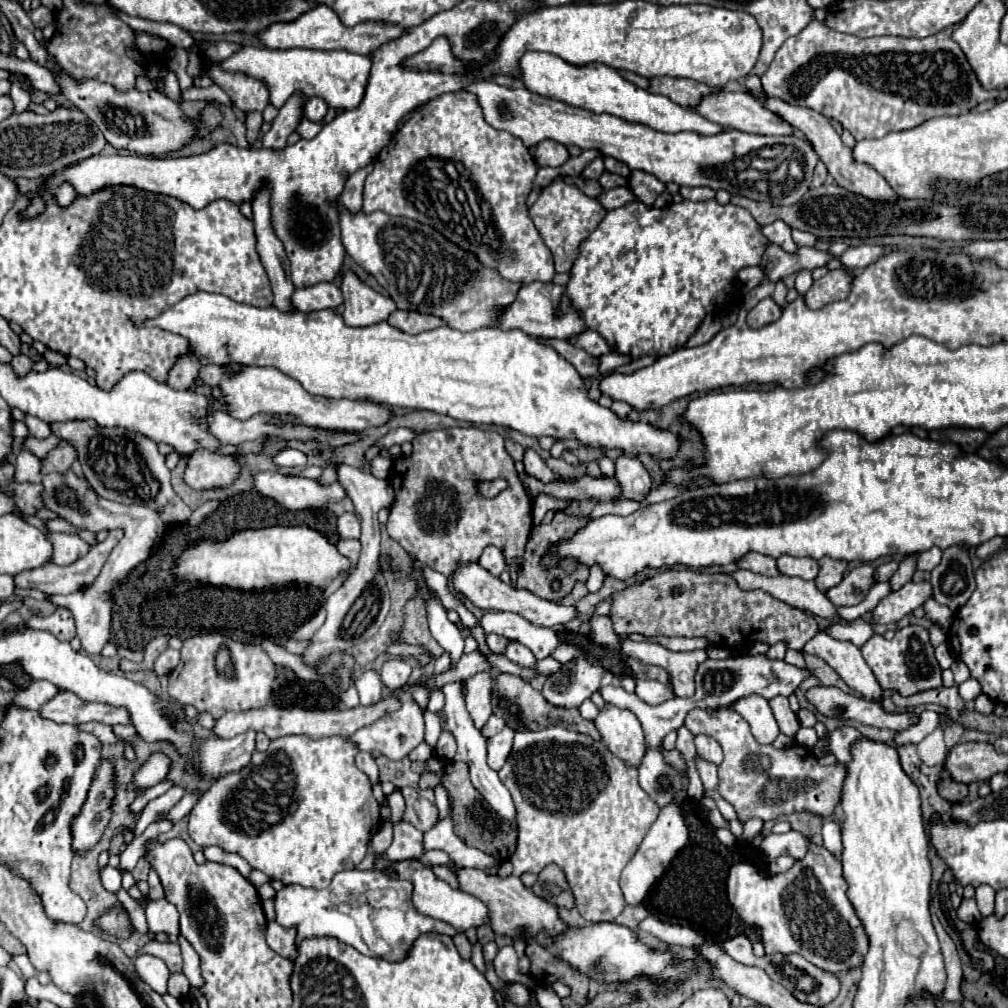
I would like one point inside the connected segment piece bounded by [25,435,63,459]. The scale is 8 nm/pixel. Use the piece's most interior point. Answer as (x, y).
(40, 447)

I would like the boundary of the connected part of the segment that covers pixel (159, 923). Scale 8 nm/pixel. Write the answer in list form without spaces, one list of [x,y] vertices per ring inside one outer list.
[[[167,899],[151,901],[145,909],[145,915],[147,915],[149,931],[153,935],[157,933],[175,935],[175,937],[179,935],[179,913]]]

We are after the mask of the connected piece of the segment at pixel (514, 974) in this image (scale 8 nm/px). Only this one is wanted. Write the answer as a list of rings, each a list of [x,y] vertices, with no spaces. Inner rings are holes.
[[[505,945],[499,949],[497,957],[493,959],[493,967],[495,973],[499,975],[499,979],[507,981],[507,983],[523,983],[527,987],[533,985],[533,979],[529,975],[521,975],[517,969],[517,953],[513,949],[513,945]]]

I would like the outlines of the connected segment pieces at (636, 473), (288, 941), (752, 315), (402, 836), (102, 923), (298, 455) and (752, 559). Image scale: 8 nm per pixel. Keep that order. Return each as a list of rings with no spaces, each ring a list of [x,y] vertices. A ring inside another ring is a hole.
[[[623,455],[615,461],[615,465],[617,465],[615,479],[619,481],[621,497],[633,499],[633,501],[643,501],[649,495],[653,483],[651,483],[649,473],[641,465],[641,461],[637,457]]]
[[[271,921],[267,925],[267,945],[281,957],[287,957],[294,962],[297,957],[295,927],[281,927],[277,921]]]
[[[765,297],[747,313],[747,325],[757,329],[777,321],[779,317],[781,317],[781,307],[771,297]]]
[[[399,823],[393,829],[393,843],[385,851],[385,857],[391,861],[419,859],[423,853],[423,833],[409,823]]]
[[[123,905],[111,907],[111,909],[105,911],[103,915],[99,915],[99,917],[95,919],[95,925],[97,925],[101,931],[105,931],[105,933],[117,937],[117,939],[127,939],[127,937],[133,935],[131,919],[129,919],[129,913],[125,911]]]
[[[285,447],[285,449],[279,449],[273,455],[273,465],[277,469],[283,469],[283,467],[307,467],[307,455],[297,451],[297,449]]]
[[[747,553],[747,555],[743,555],[737,561],[737,567],[753,571],[753,573],[759,573],[759,575],[771,575],[771,577],[779,575],[775,559],[767,557],[767,555],[761,555],[761,553]]]

